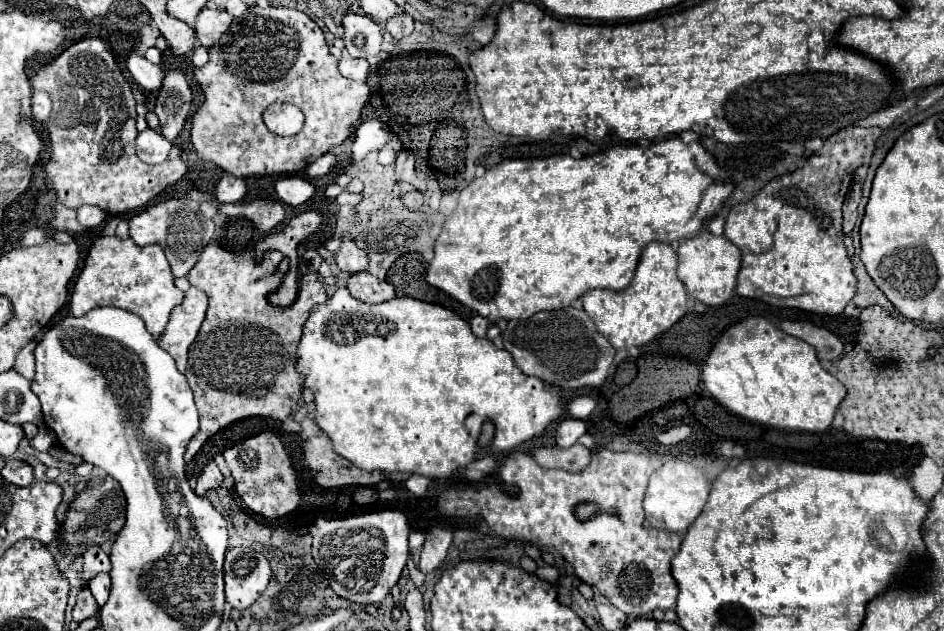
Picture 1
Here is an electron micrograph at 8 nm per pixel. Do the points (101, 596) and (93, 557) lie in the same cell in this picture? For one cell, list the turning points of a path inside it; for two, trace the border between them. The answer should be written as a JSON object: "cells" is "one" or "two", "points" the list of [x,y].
{"cells":"two","points":[[87,587],[88,579],[94,578],[97,574],[100,574],[101,572],[109,573]]}

